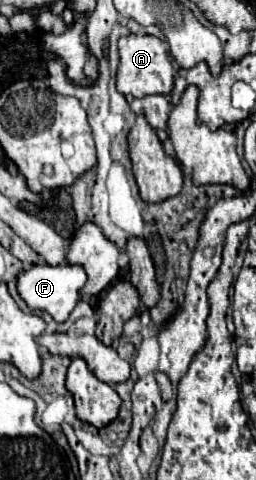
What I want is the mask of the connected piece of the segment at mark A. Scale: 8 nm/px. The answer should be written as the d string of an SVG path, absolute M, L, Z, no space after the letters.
M129 34L119 40L119 68L117 68L117 90L127 98L143 98L149 94L169 94L173 90L173 66L167 58L167 46L157 36L149 34Z

